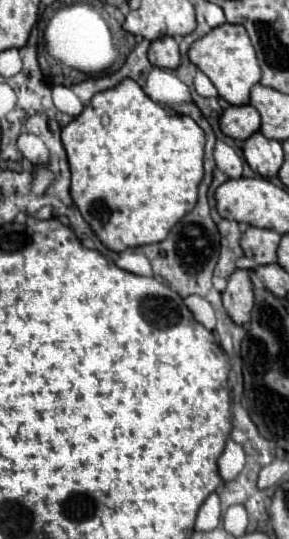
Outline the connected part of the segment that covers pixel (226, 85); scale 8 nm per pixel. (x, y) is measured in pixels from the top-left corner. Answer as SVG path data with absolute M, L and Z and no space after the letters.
M221 24L217 28L213 28L209 34L205 34L203 38L195 40L189 48L189 60L209 76L209 80L213 82L213 86L219 92L219 98L223 98L225 102L233 104L233 106L241 106L249 102L249 90L253 84L259 82L261 78L261 70L259 70L259 62L253 50L253 44L245 32L243 26L239 24Z

